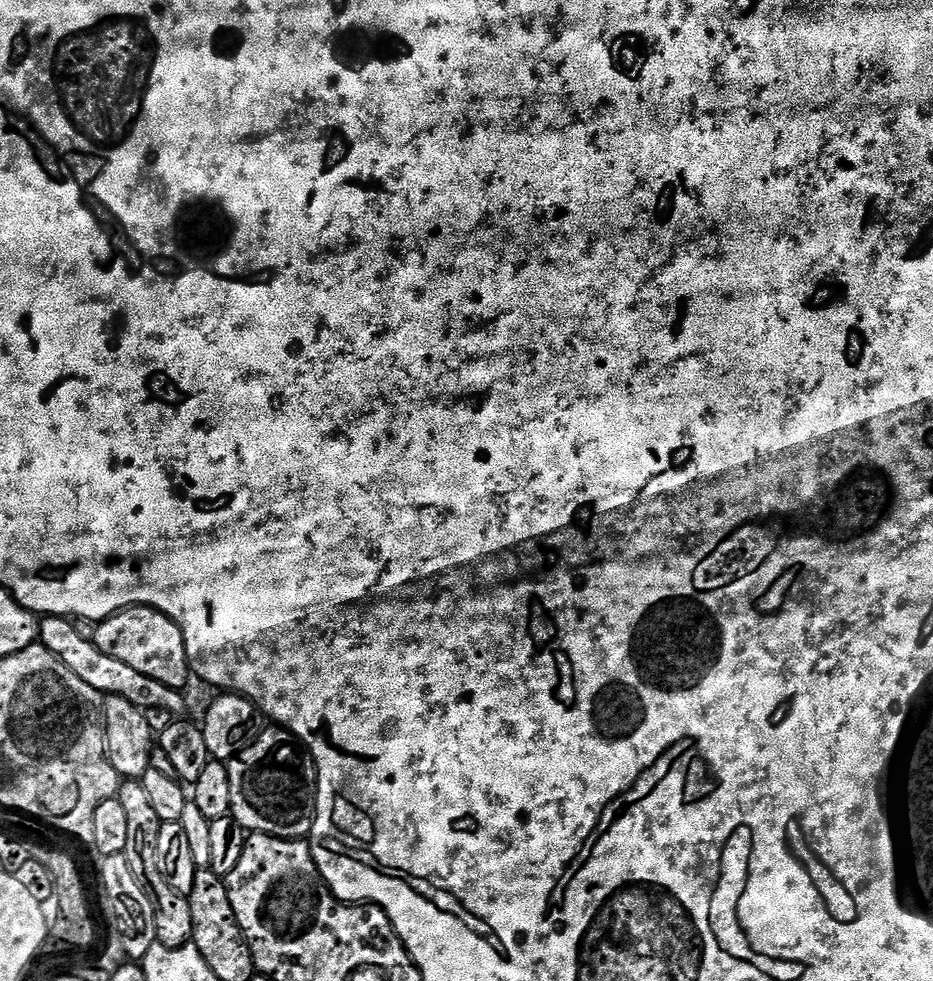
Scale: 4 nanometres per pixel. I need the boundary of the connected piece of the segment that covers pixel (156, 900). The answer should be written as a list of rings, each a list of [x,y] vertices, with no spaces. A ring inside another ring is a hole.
[[[125,779],[120,785],[118,799],[122,802],[128,822],[126,850],[123,855],[126,858],[126,862],[130,862],[130,871],[133,872],[134,878],[138,878],[138,886],[142,886],[142,890],[146,890],[146,898],[150,898],[150,906],[154,906],[156,943],[167,948],[183,948],[192,939],[194,918],[190,914],[190,902],[187,895],[174,890],[174,886],[170,886],[170,882],[166,882],[166,878],[162,878],[162,870],[158,870],[158,834],[161,826],[158,814],[154,811],[154,805],[150,803],[150,797],[146,795],[146,789],[140,785],[139,779]]]

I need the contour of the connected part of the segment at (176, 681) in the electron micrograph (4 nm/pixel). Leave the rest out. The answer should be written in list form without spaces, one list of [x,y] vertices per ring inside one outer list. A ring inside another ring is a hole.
[[[123,608],[96,624],[92,643],[102,650],[102,654],[110,654],[110,658],[118,658],[118,662],[126,662],[138,674],[146,674],[146,678],[154,678],[168,688],[184,690],[190,677],[188,655],[184,645],[182,630],[166,614],[153,608]]]

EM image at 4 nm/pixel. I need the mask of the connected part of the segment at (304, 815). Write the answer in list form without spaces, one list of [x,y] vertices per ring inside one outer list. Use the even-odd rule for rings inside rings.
[[[268,726],[259,738],[246,750],[227,761],[230,774],[231,815],[243,826],[245,833],[261,832],[283,840],[302,840],[311,837],[312,823],[316,817],[316,763],[312,754],[301,744],[300,739],[279,726]]]

